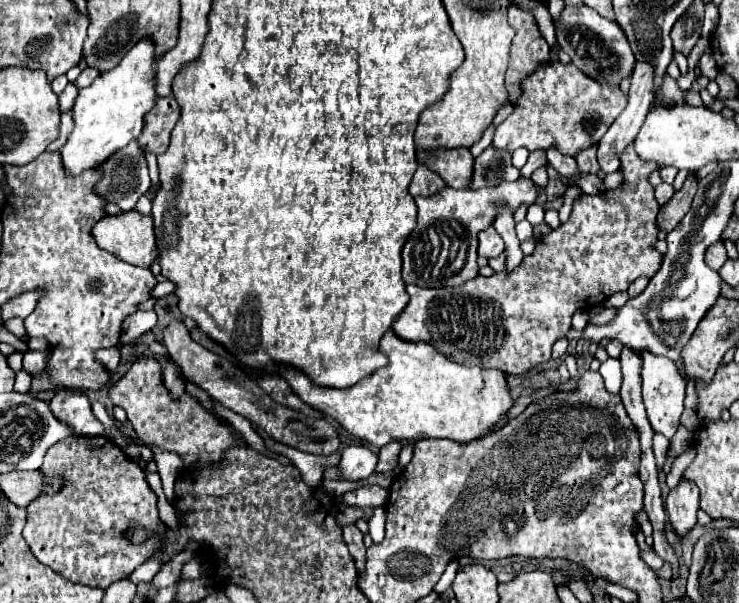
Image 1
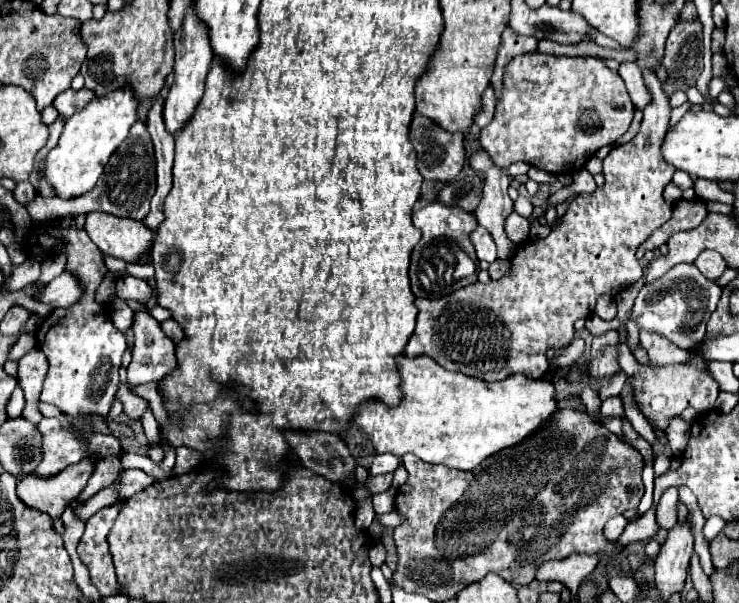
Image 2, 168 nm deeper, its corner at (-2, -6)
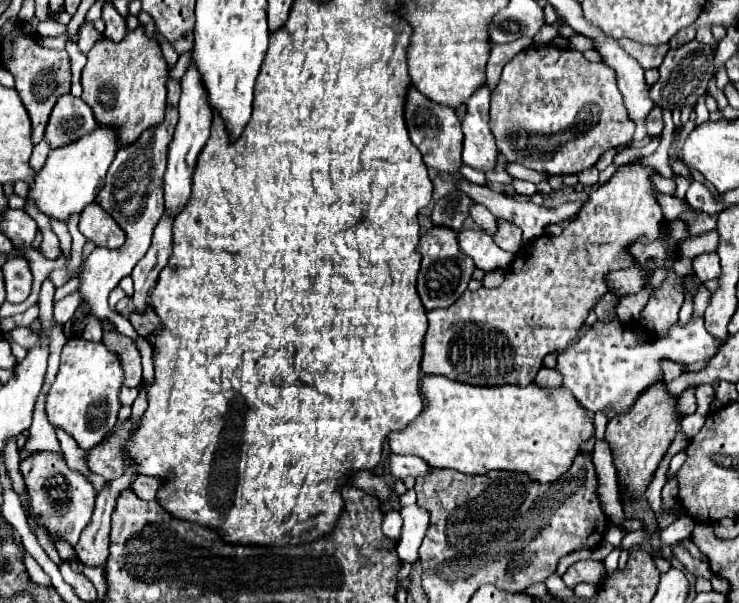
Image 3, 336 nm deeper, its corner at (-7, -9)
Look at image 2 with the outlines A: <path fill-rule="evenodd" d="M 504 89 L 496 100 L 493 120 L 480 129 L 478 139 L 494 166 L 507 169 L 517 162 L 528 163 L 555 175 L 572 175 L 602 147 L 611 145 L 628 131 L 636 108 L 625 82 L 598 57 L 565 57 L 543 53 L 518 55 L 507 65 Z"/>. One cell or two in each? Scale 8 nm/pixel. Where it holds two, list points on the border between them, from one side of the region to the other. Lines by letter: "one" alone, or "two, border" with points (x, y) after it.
A: one

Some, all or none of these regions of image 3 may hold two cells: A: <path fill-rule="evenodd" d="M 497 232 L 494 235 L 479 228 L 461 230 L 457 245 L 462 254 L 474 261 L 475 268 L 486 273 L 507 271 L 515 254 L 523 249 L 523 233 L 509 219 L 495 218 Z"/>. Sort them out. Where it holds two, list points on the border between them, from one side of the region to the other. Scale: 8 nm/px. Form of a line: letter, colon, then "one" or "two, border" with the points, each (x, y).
A: two, border (492, 235), (491, 238), (498, 246), (511, 251), (514, 255)

